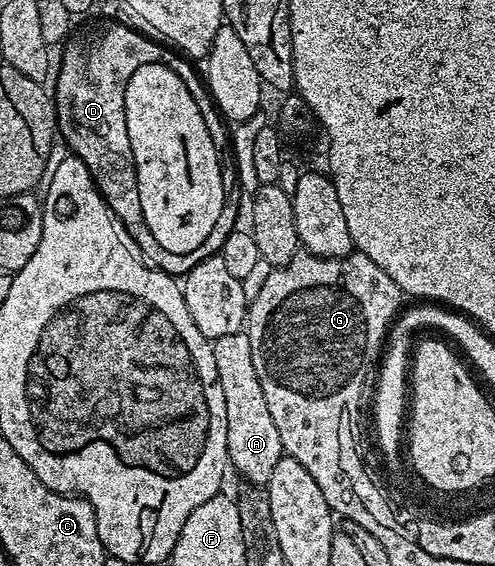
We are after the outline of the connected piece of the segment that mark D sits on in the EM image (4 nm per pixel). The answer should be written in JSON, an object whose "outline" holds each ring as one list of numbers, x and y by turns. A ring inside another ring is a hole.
{"outline":[[114,22,109,27,91,44,74,38,65,41,63,64,52,84,56,132,67,149,74,151,84,166,88,166,88,174,92,174,94,180,130,180,130,176,126,176,126,168,132,172,133,164,123,124,122,94,128,90,132,74,145,64,167,64,172,70,183,73,190,84,195,83,196,74,188,71,190,62,173,47,163,46,157,39,149,40,149,35,128,25],[90,152,102,152,102,156,90,156],[110,152,114,152,114,156,110,156],[90,160,94,160,94,164,102,160,102,168,94,168]]}

